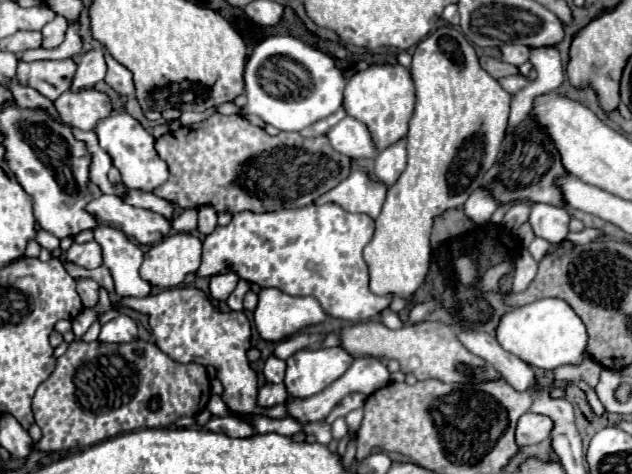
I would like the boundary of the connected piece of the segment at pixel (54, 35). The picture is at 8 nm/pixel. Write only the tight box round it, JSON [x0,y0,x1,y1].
[42,16,68,48]

